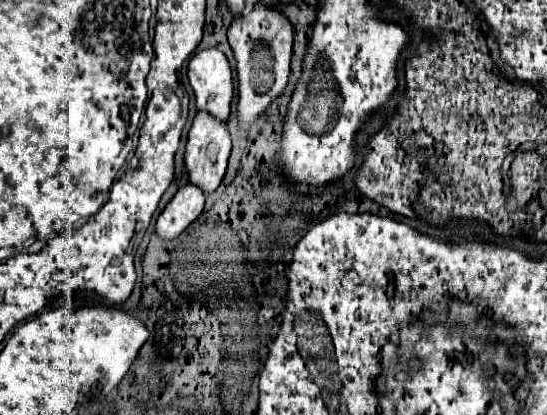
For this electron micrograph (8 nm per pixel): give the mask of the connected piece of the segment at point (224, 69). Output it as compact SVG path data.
M217 48L201 50L189 60L189 84L195 92L195 108L209 110L219 122L225 122L233 98L231 68Z

